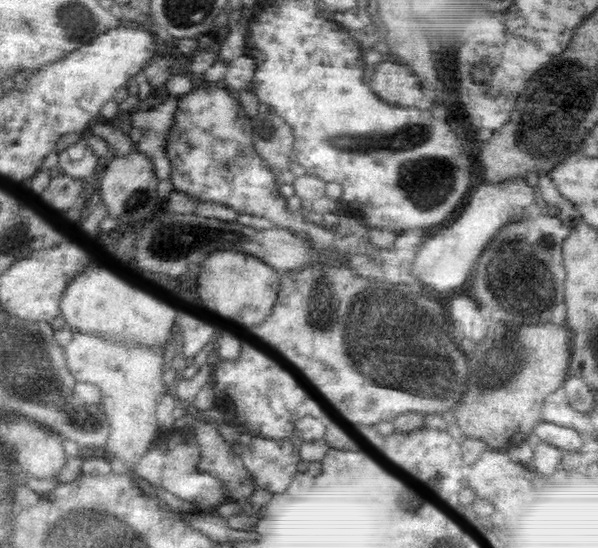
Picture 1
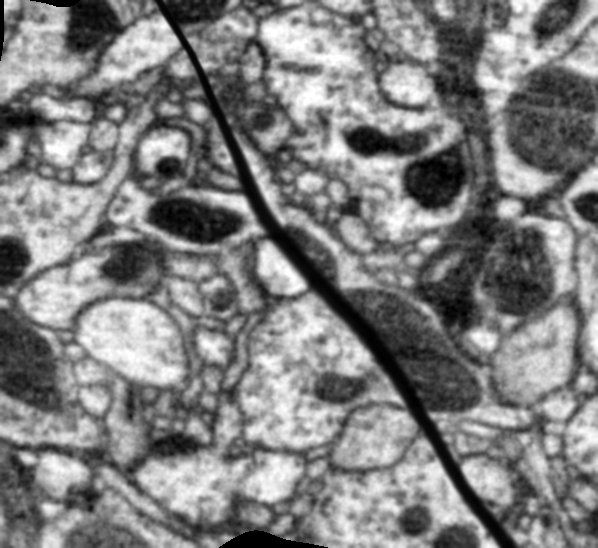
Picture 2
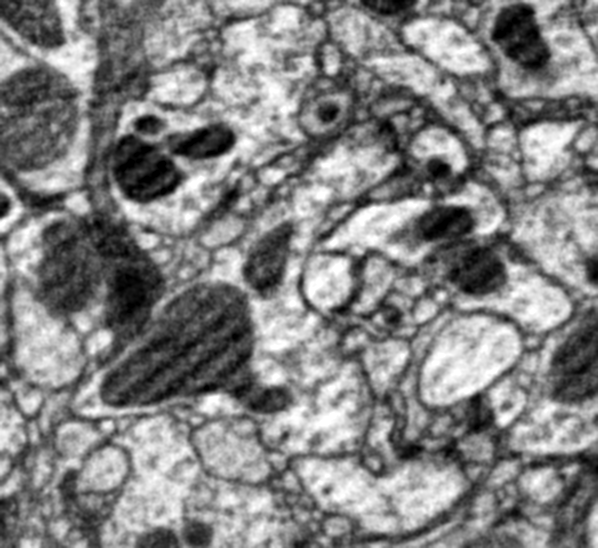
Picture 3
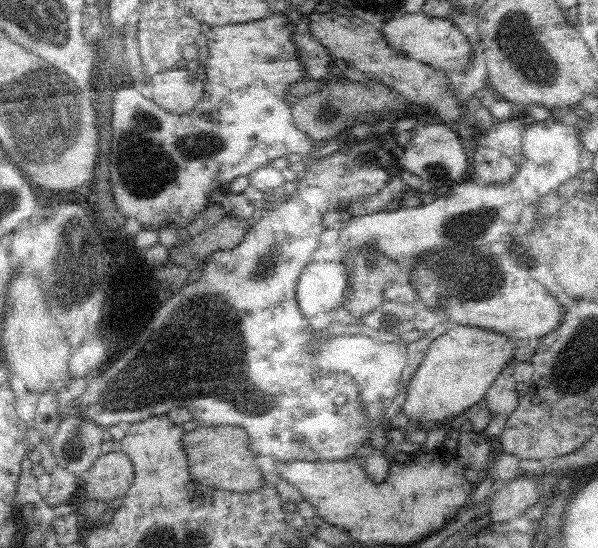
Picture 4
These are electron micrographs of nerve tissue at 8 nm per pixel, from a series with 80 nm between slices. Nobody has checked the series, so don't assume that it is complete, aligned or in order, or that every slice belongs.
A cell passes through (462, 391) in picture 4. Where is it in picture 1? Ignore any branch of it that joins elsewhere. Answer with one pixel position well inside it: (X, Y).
(106, 298)

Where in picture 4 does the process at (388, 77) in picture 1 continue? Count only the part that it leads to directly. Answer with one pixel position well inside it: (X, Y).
(176, 91)

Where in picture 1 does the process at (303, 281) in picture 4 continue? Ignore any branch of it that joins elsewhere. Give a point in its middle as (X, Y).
(239, 290)

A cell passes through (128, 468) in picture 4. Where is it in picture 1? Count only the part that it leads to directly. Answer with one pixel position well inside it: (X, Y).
(492, 477)

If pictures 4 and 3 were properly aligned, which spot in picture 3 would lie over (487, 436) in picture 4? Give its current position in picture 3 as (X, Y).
(492, 433)

